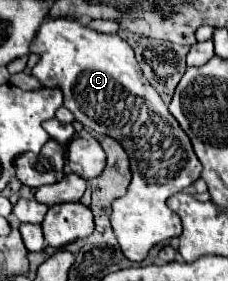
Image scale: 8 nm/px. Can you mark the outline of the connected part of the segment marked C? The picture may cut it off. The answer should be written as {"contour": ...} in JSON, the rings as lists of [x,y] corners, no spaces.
{"contour":[[[47,16],[39,26],[35,38],[31,40],[29,52],[35,52],[39,56],[39,62],[33,68],[33,76],[47,88],[59,88],[63,92],[63,104],[75,114],[75,120],[79,120],[87,130],[107,134],[119,140],[127,150],[133,180],[127,188],[127,194],[113,200],[111,228],[125,258],[131,262],[143,262],[153,246],[177,238],[181,232],[181,220],[173,210],[169,210],[167,198],[185,190],[201,176],[201,164],[193,152],[187,134],[175,122],[165,102],[159,98],[157,90],[143,76],[131,46],[117,34],[95,32],[93,28],[83,26],[75,18]]]}

